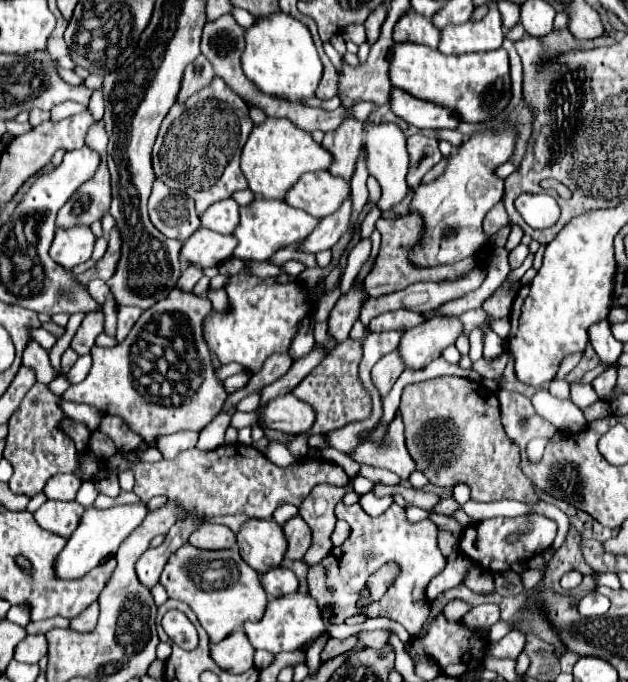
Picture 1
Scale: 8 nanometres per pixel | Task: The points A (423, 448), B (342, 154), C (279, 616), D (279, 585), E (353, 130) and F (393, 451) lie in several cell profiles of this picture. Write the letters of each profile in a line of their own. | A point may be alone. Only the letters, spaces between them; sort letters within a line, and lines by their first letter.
A
B E
C
D
F

